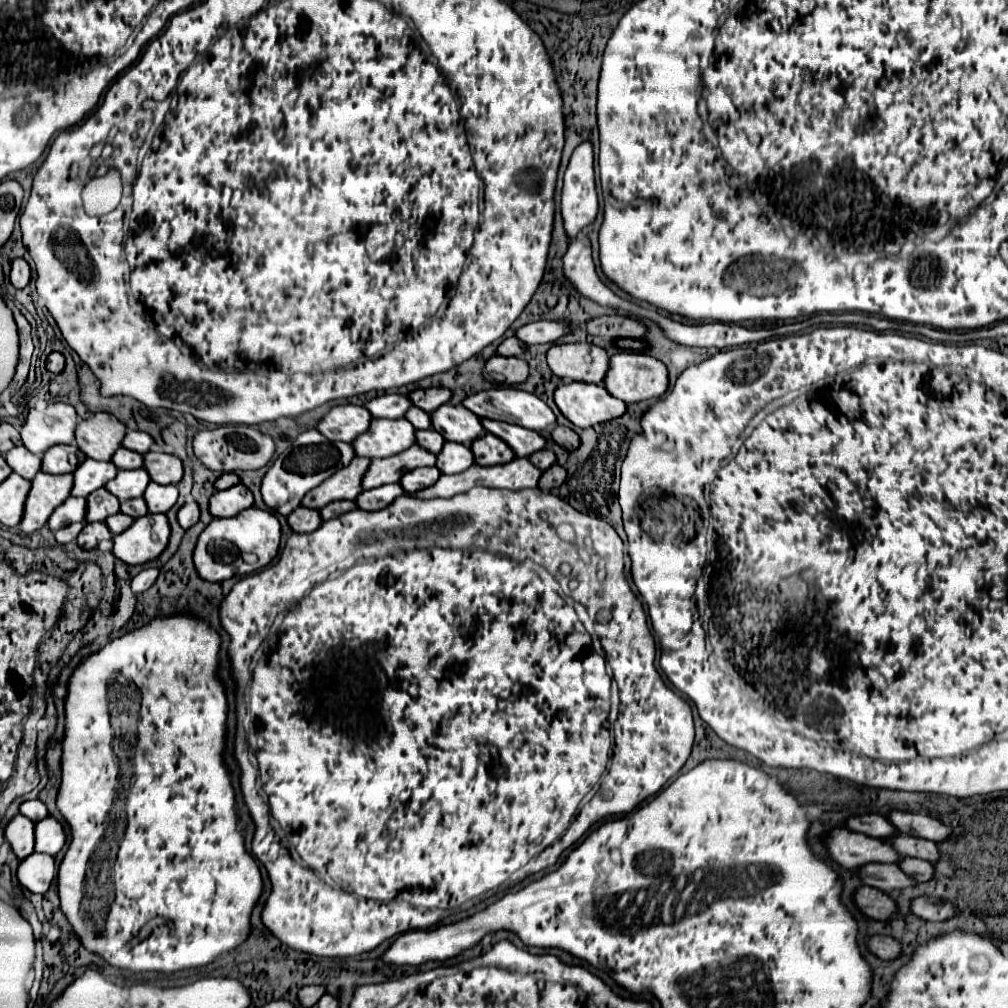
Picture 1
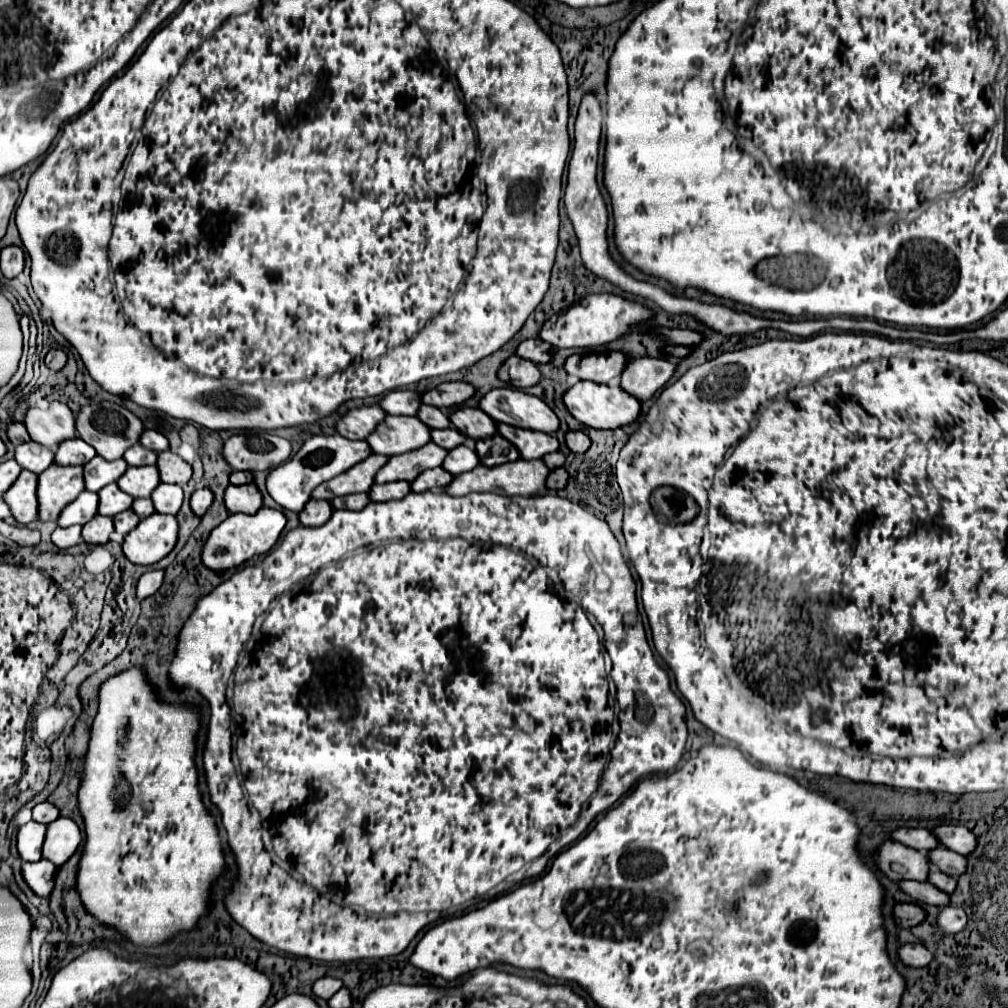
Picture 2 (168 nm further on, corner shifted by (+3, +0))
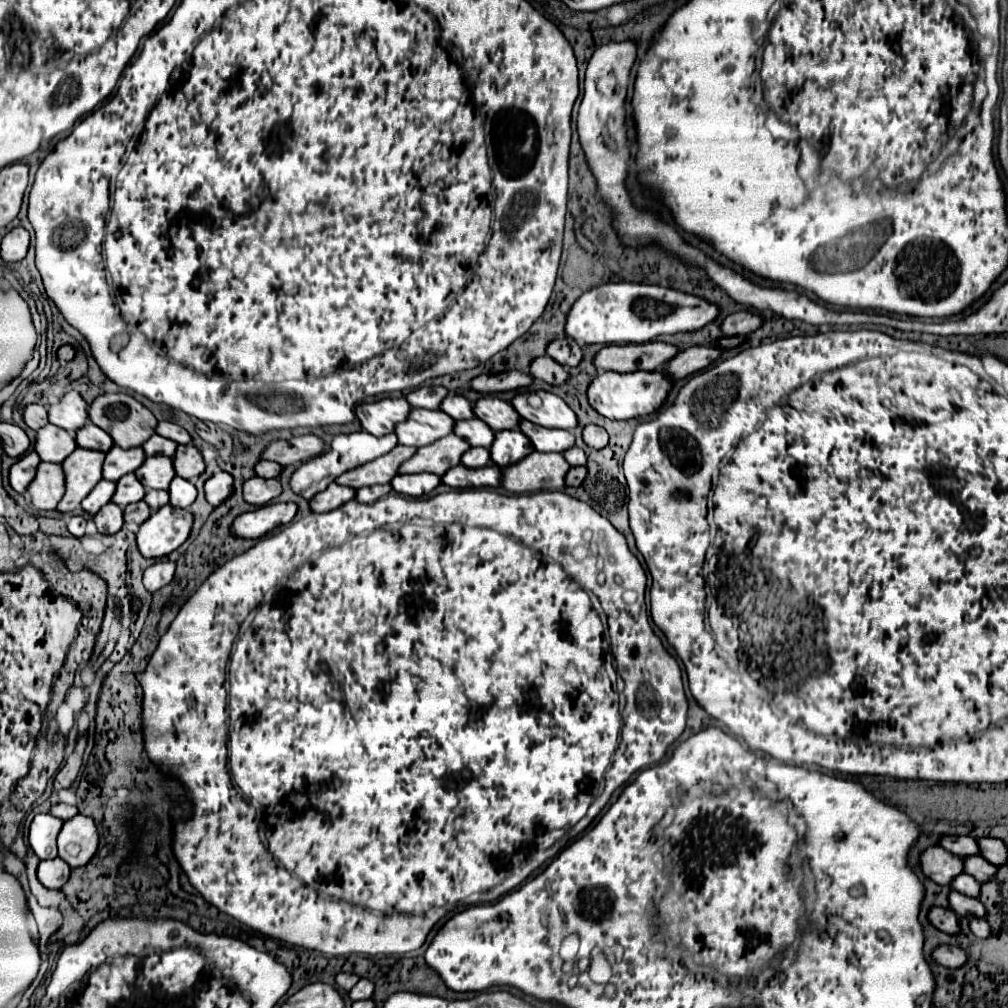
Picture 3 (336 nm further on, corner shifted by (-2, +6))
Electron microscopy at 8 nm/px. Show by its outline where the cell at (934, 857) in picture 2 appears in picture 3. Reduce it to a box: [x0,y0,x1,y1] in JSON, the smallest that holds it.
[964,855,996,883]

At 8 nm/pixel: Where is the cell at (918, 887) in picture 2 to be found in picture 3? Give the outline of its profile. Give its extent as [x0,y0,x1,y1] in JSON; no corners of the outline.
[948,891,984,917]

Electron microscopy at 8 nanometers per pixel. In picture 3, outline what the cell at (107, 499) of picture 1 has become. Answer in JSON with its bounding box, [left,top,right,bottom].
[112,473,144,507]

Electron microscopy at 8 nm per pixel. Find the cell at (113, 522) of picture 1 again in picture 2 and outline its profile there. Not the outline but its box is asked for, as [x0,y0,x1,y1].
[113,509,139,533]

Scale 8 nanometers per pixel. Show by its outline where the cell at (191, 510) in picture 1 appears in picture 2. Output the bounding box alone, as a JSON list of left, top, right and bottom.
[191,487,213,515]

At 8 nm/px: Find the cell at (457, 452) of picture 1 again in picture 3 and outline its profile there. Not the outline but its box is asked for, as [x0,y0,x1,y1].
[460,447,490,469]

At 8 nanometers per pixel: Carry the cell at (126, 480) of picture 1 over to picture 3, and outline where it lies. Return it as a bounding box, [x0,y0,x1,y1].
[134,455,176,489]

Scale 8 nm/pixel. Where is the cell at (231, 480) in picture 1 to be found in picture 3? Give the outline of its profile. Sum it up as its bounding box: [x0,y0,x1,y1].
[254,461,282,477]

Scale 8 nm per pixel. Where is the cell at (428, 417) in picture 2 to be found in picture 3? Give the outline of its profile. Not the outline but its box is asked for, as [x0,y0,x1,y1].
[440,395,474,421]

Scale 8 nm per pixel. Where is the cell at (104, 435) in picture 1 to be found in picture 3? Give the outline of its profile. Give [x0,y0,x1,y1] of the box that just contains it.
[88,393,158,449]

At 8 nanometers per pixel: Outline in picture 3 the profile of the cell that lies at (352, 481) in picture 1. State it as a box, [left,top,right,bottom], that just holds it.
[334,445,416,489]

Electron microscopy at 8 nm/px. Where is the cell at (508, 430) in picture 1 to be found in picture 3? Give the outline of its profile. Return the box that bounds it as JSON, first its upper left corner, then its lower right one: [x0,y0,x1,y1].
[518,419,574,453]

